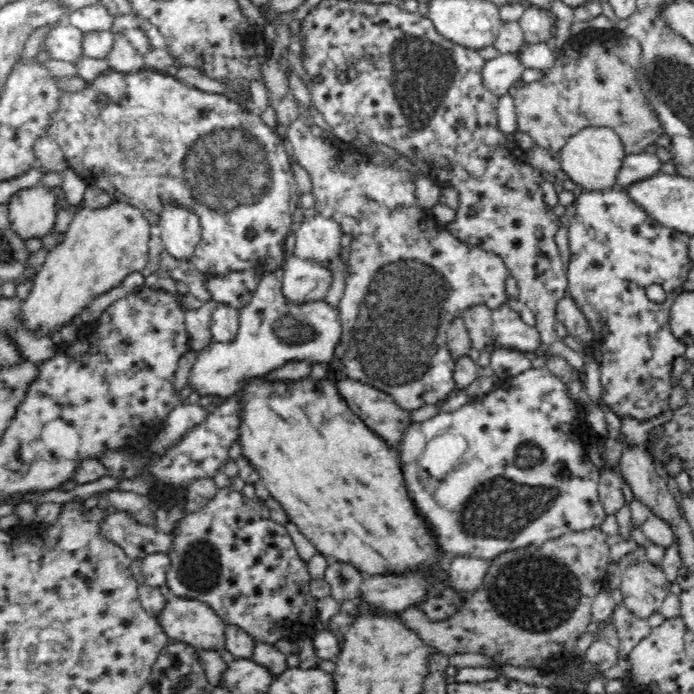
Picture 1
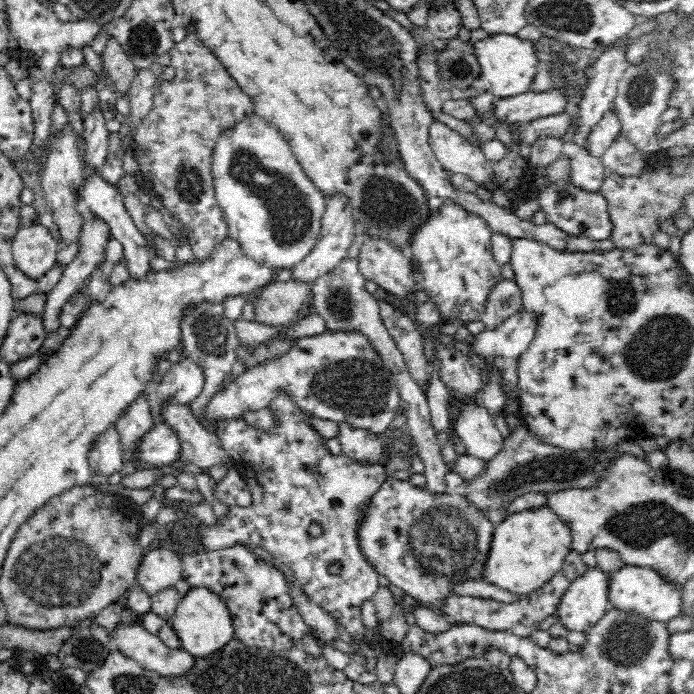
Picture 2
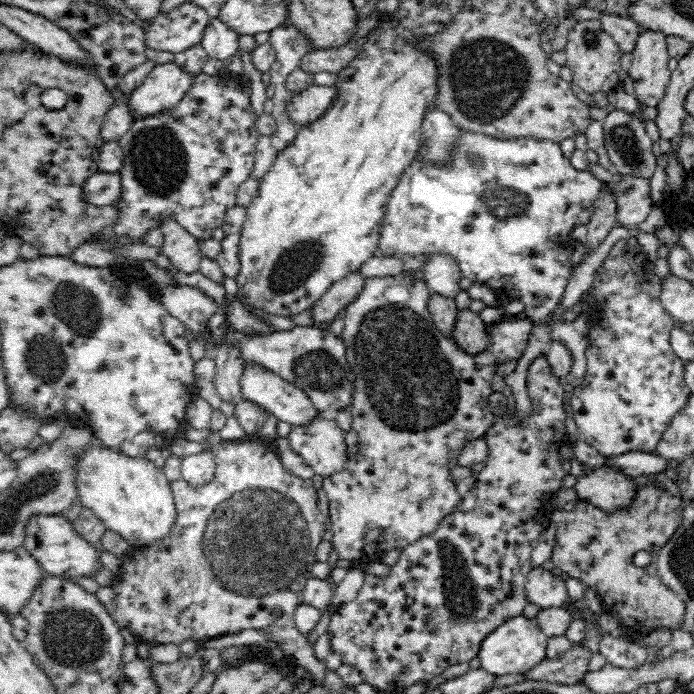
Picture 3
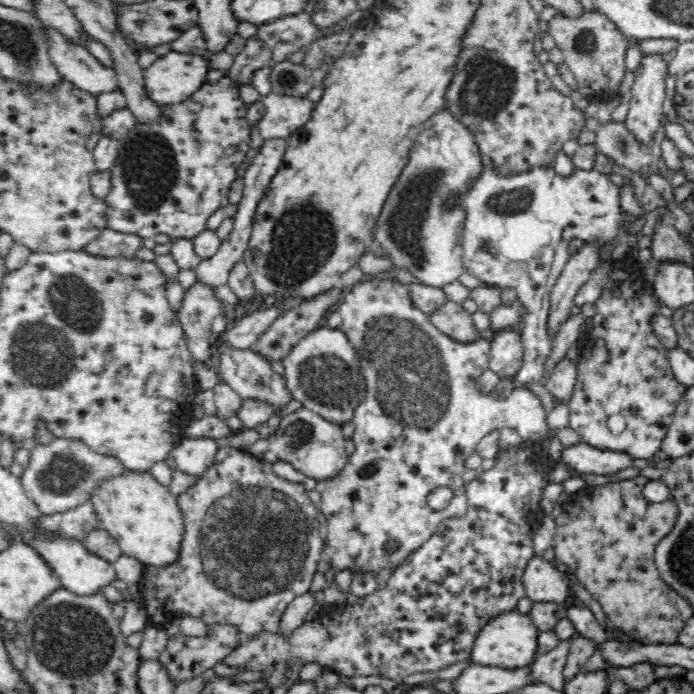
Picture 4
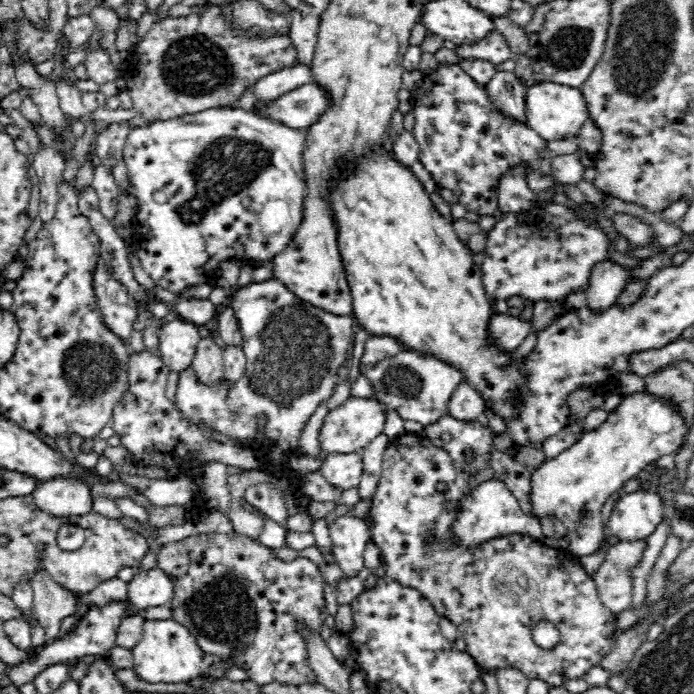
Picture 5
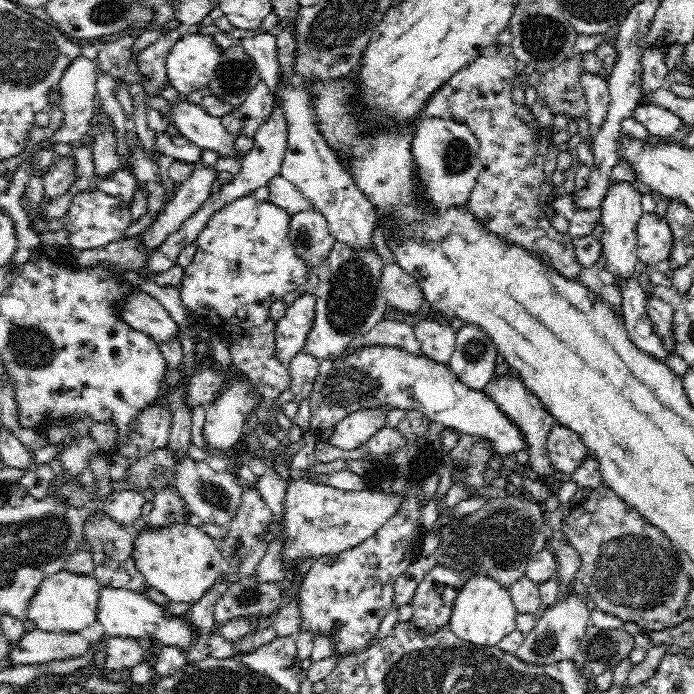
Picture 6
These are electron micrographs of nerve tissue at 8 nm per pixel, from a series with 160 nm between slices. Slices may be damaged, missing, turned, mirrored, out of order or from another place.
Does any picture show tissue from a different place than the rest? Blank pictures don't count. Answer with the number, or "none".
none

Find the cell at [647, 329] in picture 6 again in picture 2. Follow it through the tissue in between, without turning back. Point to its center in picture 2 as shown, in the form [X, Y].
[91, 245]

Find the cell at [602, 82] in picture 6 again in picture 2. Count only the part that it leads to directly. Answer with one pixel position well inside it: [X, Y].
[96, 125]

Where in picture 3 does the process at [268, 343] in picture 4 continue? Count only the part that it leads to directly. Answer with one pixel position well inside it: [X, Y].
[339, 295]

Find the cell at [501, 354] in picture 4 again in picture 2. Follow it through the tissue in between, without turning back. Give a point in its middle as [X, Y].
[183, 384]

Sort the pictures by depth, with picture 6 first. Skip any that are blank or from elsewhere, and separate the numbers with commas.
6, 2, 4, 3, 1, 5

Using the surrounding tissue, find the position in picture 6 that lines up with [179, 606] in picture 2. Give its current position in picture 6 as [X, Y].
[514, 606]

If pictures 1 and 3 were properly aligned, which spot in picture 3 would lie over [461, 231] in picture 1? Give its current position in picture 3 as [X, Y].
[478, 442]

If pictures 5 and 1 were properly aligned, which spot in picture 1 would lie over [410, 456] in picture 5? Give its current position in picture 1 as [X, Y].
[266, 250]

